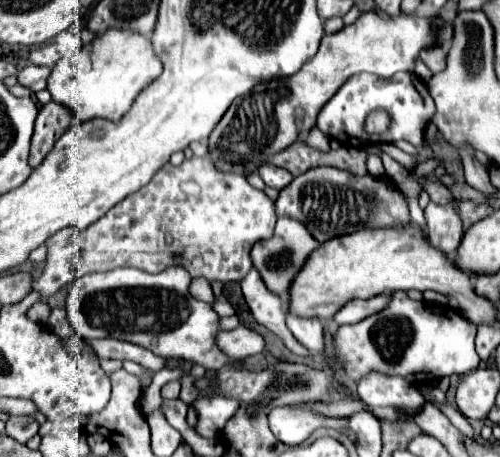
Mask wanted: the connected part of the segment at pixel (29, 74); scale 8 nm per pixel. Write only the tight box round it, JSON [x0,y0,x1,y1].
[17,66,49,92]

